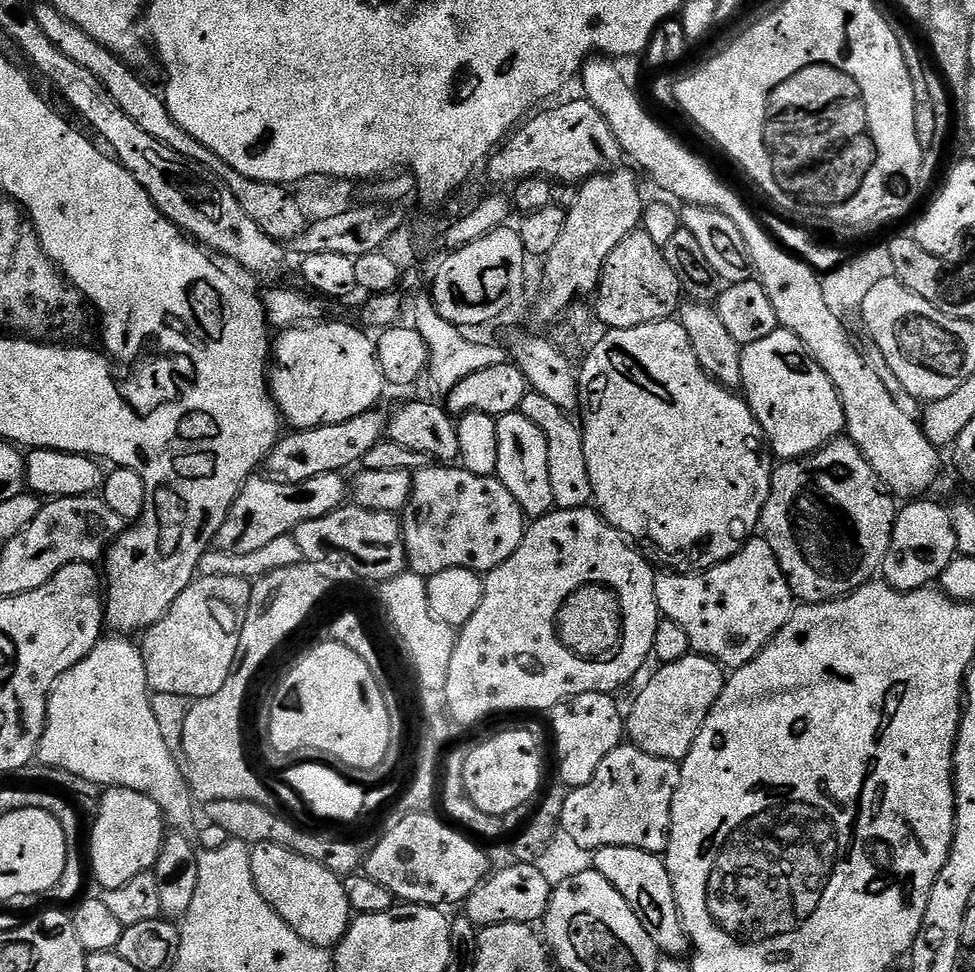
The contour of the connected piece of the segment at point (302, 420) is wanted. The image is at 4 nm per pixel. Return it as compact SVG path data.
M313 322L299 328L285 328L277 335L280 336L277 340L275 337L270 348L268 390L272 393L272 401L280 409L281 417L287 423L289 420L291 427L296 430L350 422L350 418L358 418L358 414L373 411L386 389L373 337L368 337L369 333L363 327L328 323Z

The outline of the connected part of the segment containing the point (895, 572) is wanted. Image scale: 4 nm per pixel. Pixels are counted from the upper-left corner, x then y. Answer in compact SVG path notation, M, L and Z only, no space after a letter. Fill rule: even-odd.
M932 498L913 499L911 502L905 503L908 505L905 508L903 505L896 513L890 550L882 565L882 576L890 587L897 588L899 592L913 592L915 588L927 588L935 585L939 581L940 575L946 570L946 566L950 566L950 562L955 560L958 555L951 511L928 499Z

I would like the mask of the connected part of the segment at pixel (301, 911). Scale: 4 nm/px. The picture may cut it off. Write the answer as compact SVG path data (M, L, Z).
M254 844L250 851L254 886L258 886L258 894L270 902L282 922L286 922L286 926L290 926L298 938L319 948L328 950L339 944L354 919L343 879L326 870L326 866L318 866L318 862L277 844Z

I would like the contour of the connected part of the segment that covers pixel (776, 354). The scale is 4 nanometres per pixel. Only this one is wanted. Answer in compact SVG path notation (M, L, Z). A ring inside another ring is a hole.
M782 327L758 342L743 345L742 395L762 426L765 441L777 461L811 456L845 431L844 407L834 382L826 378L826 370L814 362L804 343Z

